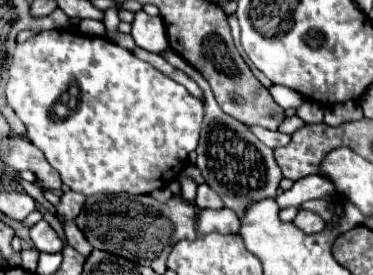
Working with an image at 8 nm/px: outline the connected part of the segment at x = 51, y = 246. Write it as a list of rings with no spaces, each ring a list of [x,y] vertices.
[[[45,220],[37,222],[37,224],[29,230],[29,236],[31,236],[33,246],[35,246],[39,252],[55,254],[55,252],[61,252],[61,248],[63,248],[59,236],[55,234],[55,230],[53,230]]]

